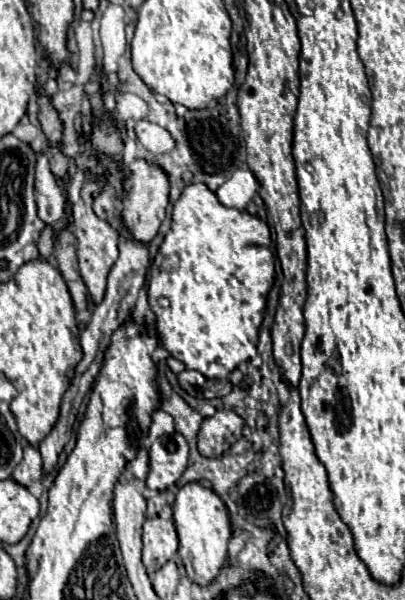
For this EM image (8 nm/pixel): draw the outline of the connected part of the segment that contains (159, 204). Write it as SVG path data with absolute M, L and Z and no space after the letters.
M134 159L128 167L126 167L126 181L124 181L124 195L122 195L122 213L124 213L124 221L128 225L128 229L132 231L136 241L142 243L150 243L160 227L160 217L166 211L168 205L168 193L170 193L170 183L168 183L168 175L164 173L162 167L158 167L156 163L148 161L148 159Z

